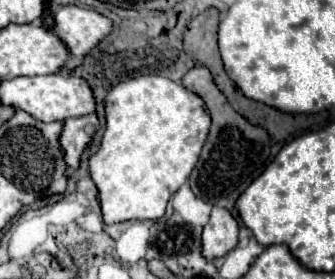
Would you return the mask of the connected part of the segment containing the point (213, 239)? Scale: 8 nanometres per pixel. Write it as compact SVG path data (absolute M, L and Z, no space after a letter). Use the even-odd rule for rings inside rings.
M215 206L211 220L203 228L203 254L205 258L221 258L239 242L239 222L227 208Z

